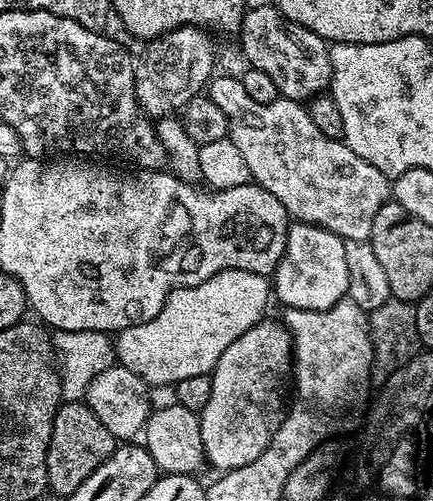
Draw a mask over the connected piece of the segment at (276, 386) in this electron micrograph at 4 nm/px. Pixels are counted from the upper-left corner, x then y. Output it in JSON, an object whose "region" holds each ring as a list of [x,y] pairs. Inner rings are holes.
{"region":[[[261,320],[230,344],[219,358],[212,373],[212,396],[200,411],[200,438],[203,441],[205,461],[214,465],[218,472],[235,470],[248,464],[264,452],[274,434],[276,420],[284,414],[282,393],[288,390],[288,379],[292,374],[292,343],[289,331],[281,321]]]}

